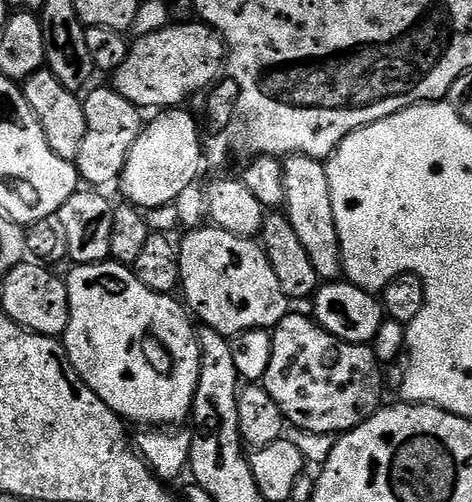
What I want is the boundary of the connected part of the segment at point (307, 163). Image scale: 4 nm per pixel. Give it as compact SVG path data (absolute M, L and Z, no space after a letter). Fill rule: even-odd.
M293 153L283 158L282 164L284 166L282 212L288 218L290 227L294 227L310 264L313 265L314 271L318 271L321 282L335 281L341 276L342 262L338 227L334 223L334 203L330 203L330 183L325 162L301 153Z

